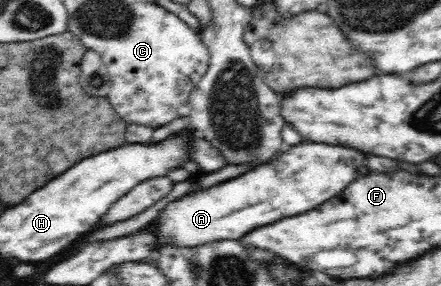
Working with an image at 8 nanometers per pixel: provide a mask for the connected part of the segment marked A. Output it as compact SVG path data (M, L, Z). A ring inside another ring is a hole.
M306 140L298 144L296 146L287 146L284 149L284 154L278 154L278 156L274 156L270 162L264 162L257 166L254 169L254 172L245 172L236 178L228 179L218 184L209 186L205 189L198 189L196 191L192 191L187 195L183 195L181 198L177 200L172 200L172 202L168 202L162 210L160 210L160 214L158 214L153 220L150 226L146 225L145 227L149 228L149 232L153 234L155 238L155 248L166 248L166 246L171 246L171 248L200 248L200 246L206 246L206 244L214 244L214 242L220 242L220 240L234 240L238 242L239 240L244 239L246 234L250 234L250 232L254 232L254 230L258 230L258 228L262 228L262 226L268 226L268 224L274 224L274 222L278 222L278 220L282 220L282 218L288 218L292 216L296 216L297 214L302 214L316 208L316 206L323 204L333 198L338 194L341 190L344 190L356 177L360 176L356 169L362 164L365 164L365 156L366 154L360 154L357 150L346 150L343 146L332 146L331 144L320 144L318 142L307 142Z

